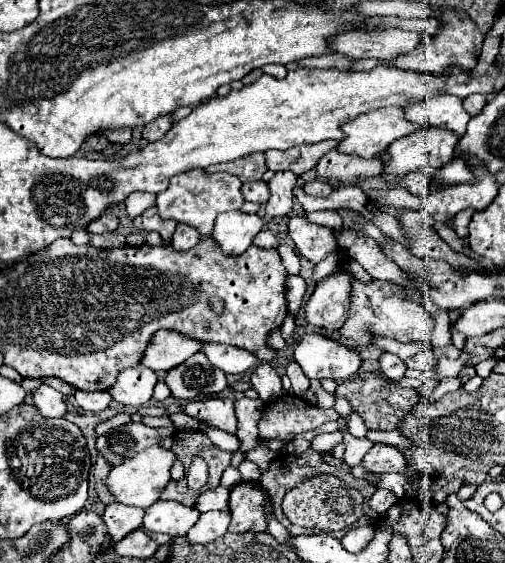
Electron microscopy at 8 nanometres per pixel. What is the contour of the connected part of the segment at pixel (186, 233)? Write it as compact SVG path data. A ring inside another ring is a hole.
M177 223L175 235L171 239L171 245L177 251L187 251L187 249L195 247L201 239L203 237L201 237L201 233L197 233L197 229L193 229L191 225L185 225L185 223Z

